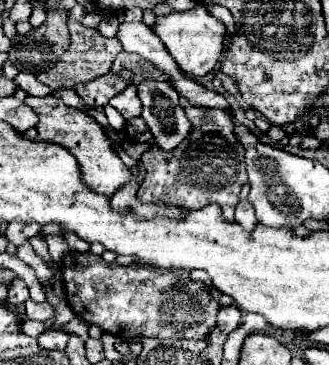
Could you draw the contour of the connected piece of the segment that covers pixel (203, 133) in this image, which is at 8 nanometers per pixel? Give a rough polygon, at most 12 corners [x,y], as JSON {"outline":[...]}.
{"outline":[[182,108],[192,130],[170,152],[142,116],[128,140],[150,144],[138,200],[190,210],[218,202],[234,220],[248,180],[226,112]]}

